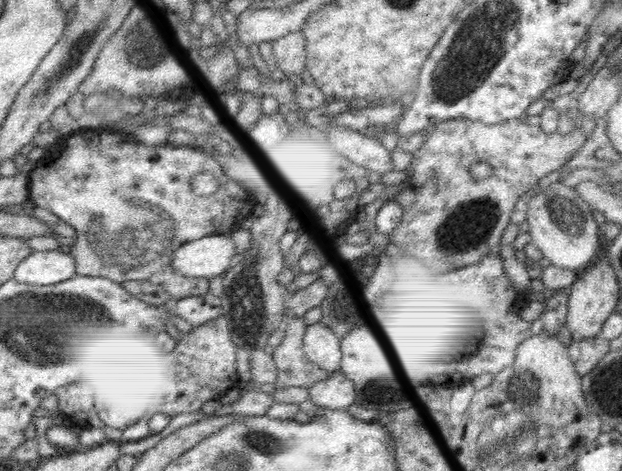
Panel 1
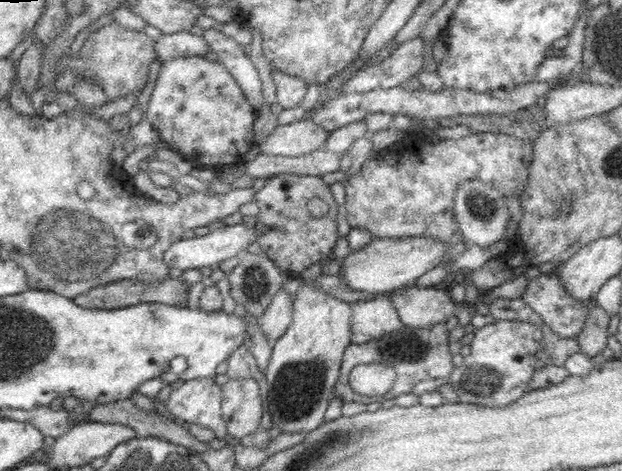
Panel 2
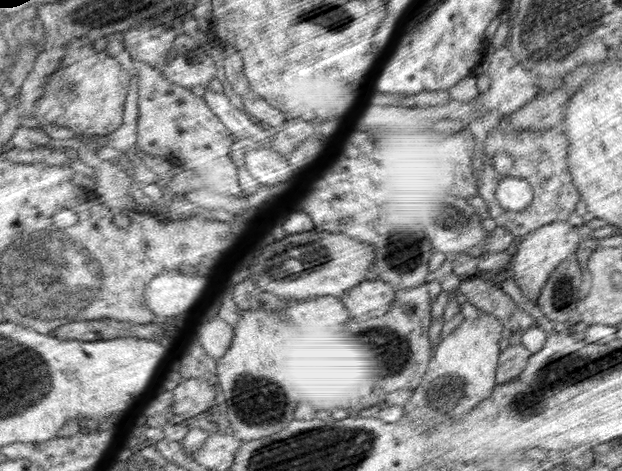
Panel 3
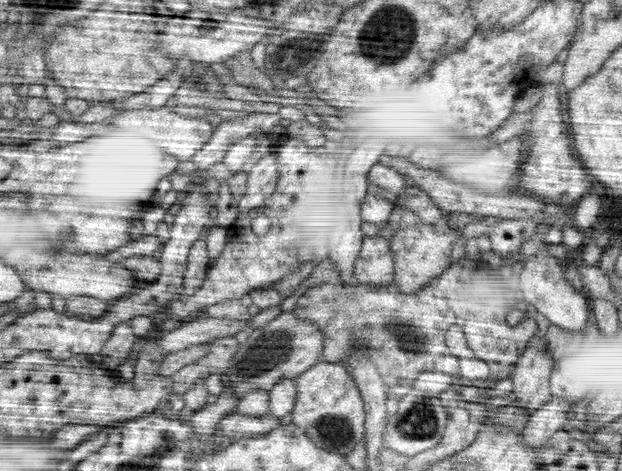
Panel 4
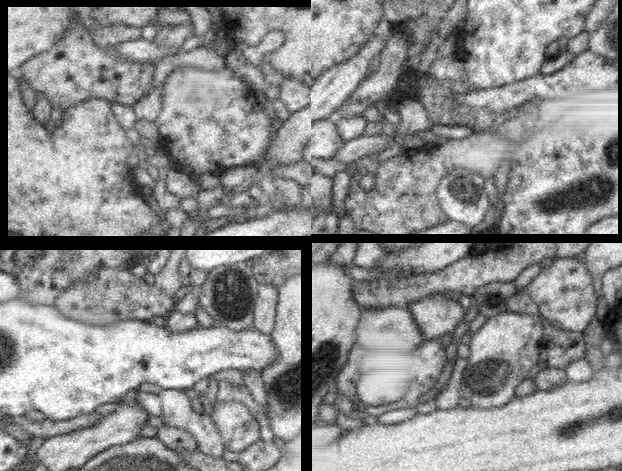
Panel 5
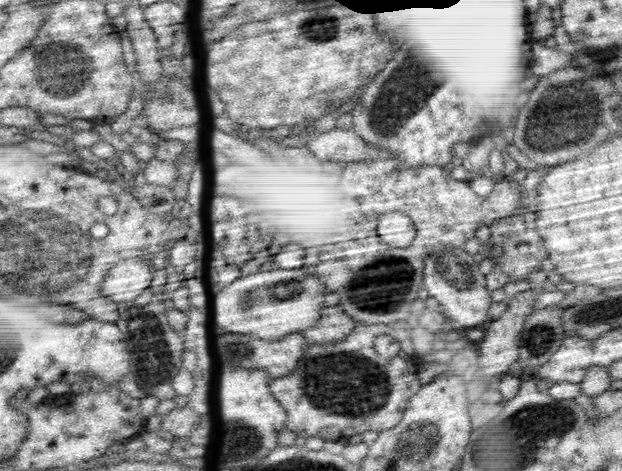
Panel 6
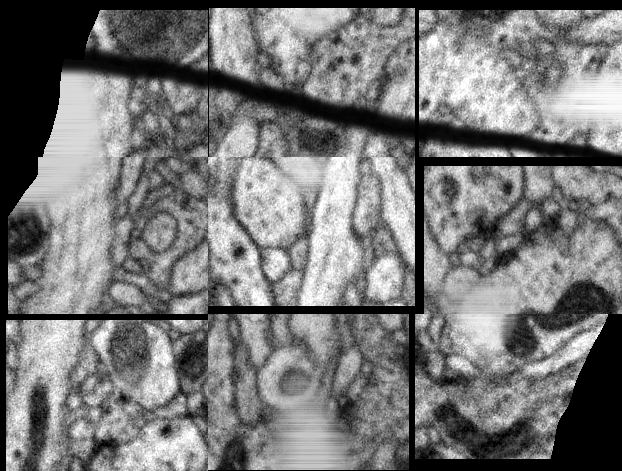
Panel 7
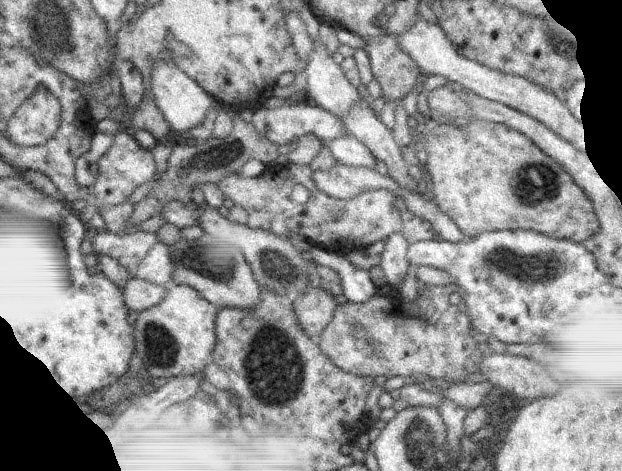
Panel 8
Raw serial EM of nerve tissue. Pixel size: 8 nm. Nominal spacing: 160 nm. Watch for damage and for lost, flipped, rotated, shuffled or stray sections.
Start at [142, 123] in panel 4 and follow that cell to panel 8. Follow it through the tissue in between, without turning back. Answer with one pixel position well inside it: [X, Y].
[327, 86]

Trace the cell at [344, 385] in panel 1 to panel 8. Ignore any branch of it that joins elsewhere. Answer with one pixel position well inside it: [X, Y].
[137, 294]

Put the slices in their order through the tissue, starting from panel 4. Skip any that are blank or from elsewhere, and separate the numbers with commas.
4, 8, 1, 6, 3, 2, 5, 7

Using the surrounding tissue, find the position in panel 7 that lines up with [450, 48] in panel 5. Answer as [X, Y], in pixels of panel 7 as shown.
[420, 422]

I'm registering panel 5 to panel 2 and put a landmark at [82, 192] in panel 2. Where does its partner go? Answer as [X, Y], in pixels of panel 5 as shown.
[96, 191]

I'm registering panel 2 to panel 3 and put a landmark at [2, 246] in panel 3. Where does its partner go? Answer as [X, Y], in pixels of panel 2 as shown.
[24, 217]

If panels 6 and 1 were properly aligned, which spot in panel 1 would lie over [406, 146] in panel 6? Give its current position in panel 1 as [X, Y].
[482, 96]

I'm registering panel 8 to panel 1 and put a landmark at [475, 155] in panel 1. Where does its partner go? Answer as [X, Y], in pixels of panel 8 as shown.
[436, 321]

